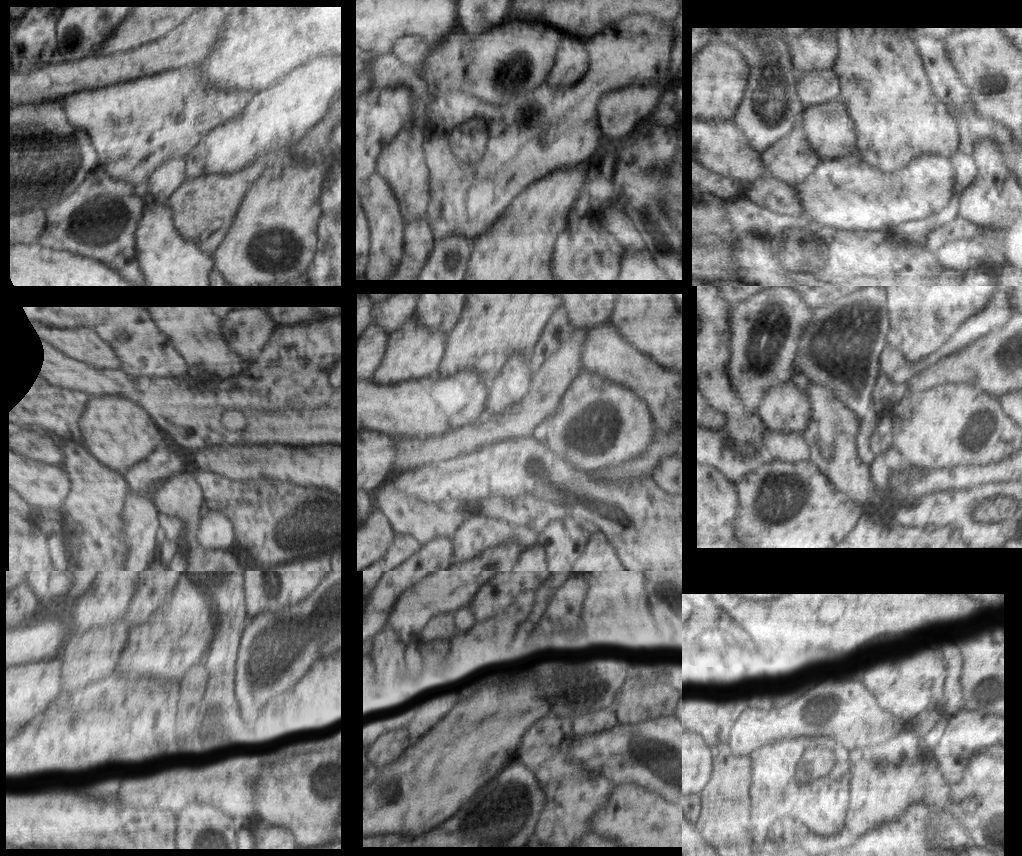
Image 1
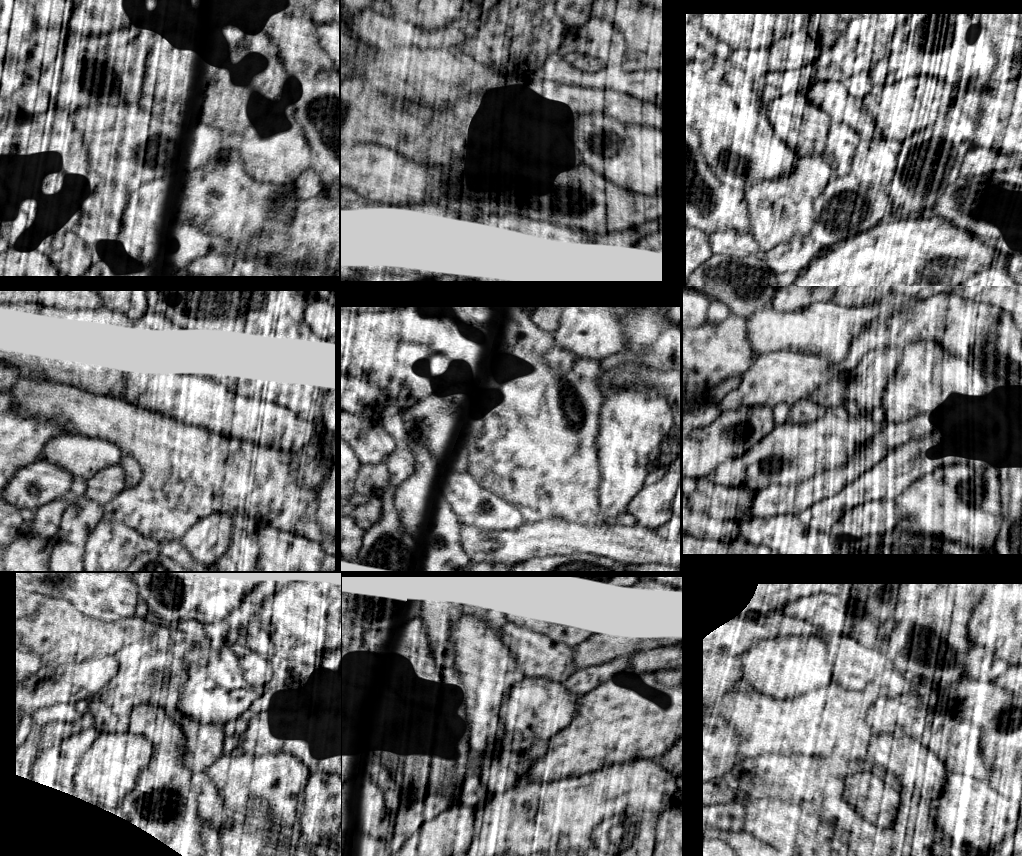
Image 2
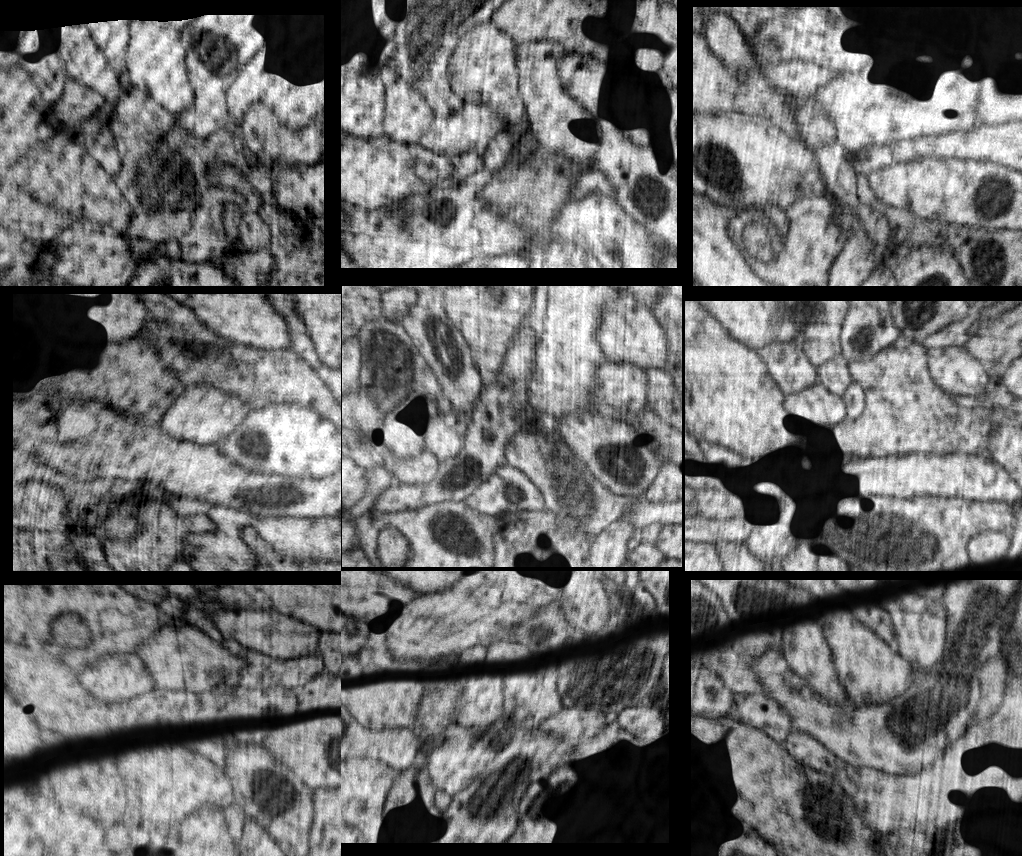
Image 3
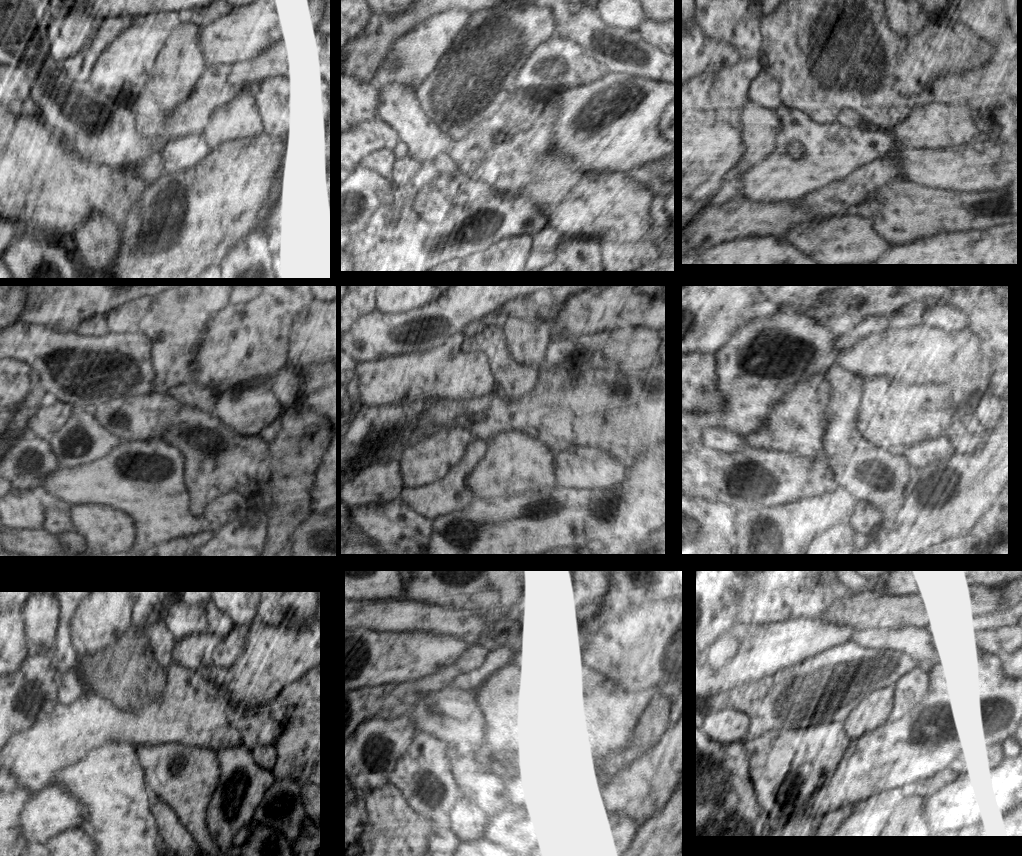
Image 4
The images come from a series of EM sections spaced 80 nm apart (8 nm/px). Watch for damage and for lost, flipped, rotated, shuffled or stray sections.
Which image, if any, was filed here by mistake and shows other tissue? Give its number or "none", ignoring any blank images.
none

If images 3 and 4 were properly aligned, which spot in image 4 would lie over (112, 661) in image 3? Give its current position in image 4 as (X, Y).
(588, 456)

